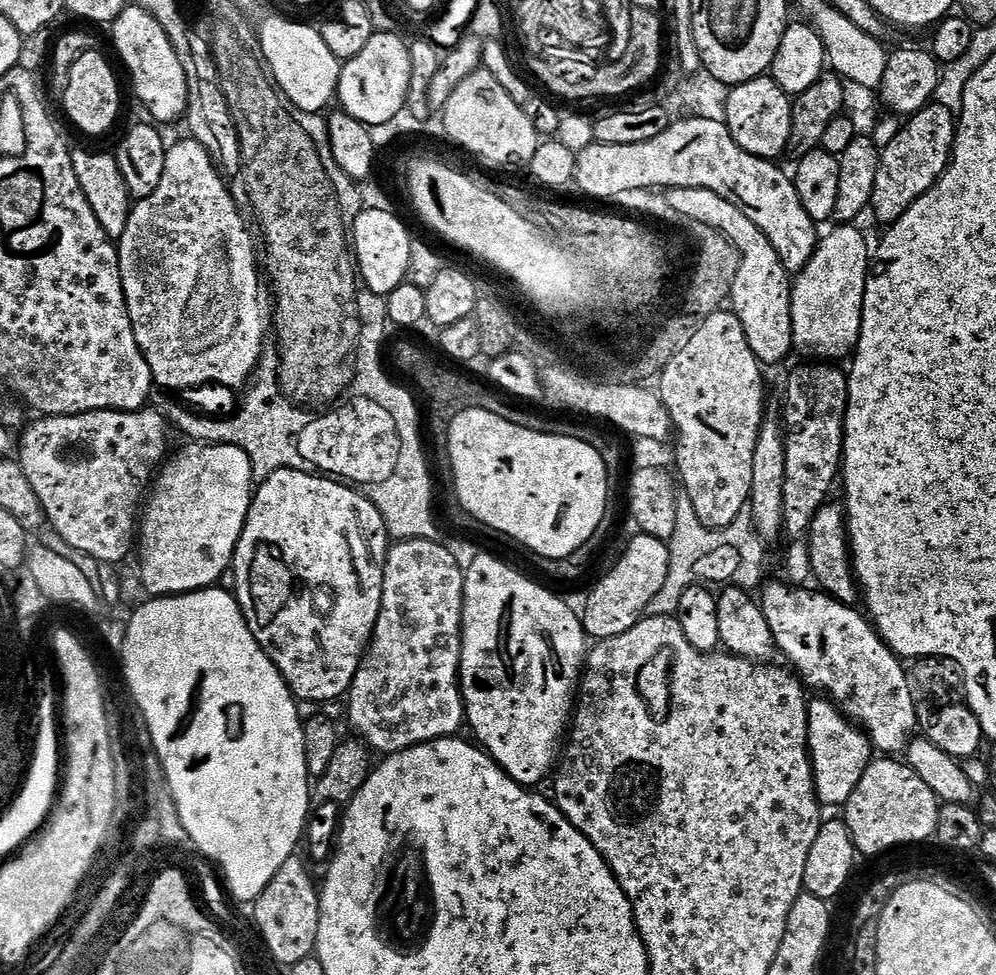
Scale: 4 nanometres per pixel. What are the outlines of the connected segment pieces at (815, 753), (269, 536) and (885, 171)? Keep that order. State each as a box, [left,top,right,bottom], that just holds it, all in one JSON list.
[[808,698,874,806],[231,468,390,704],[870,102,957,226]]

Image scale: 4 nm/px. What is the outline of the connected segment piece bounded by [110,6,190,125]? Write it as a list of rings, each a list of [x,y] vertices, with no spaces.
[[[139,6],[125,8],[122,15],[111,25],[110,31],[112,31],[112,40],[116,43],[116,52],[124,59],[124,64],[128,67],[129,74],[132,75],[132,88],[136,91],[137,98],[144,103],[145,110],[153,116],[149,117],[164,125],[170,123],[171,120],[178,119],[183,112],[185,115],[190,108],[186,70],[176,53],[176,45],[170,42],[166,30],[148,13],[148,9]]]

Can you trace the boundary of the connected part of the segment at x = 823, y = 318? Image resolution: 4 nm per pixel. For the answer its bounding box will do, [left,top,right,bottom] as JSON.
[791,225,872,360]

